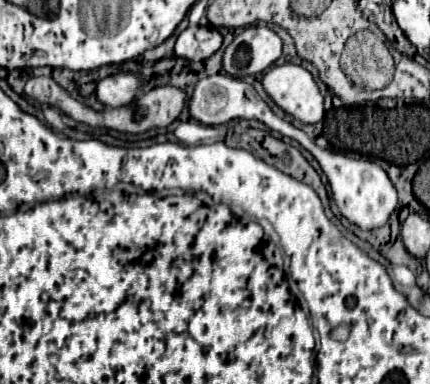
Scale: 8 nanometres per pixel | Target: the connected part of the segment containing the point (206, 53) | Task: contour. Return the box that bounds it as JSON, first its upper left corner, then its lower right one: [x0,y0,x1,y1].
[175,26,223,60]

